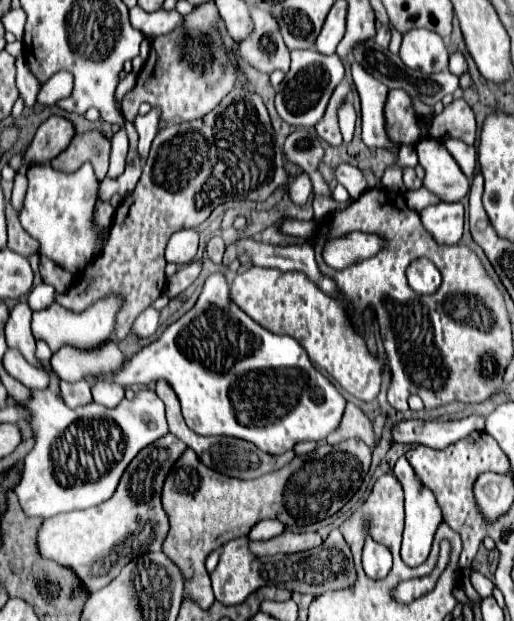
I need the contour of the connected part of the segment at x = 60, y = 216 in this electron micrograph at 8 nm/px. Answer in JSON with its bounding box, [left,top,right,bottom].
[19,162,99,272]

